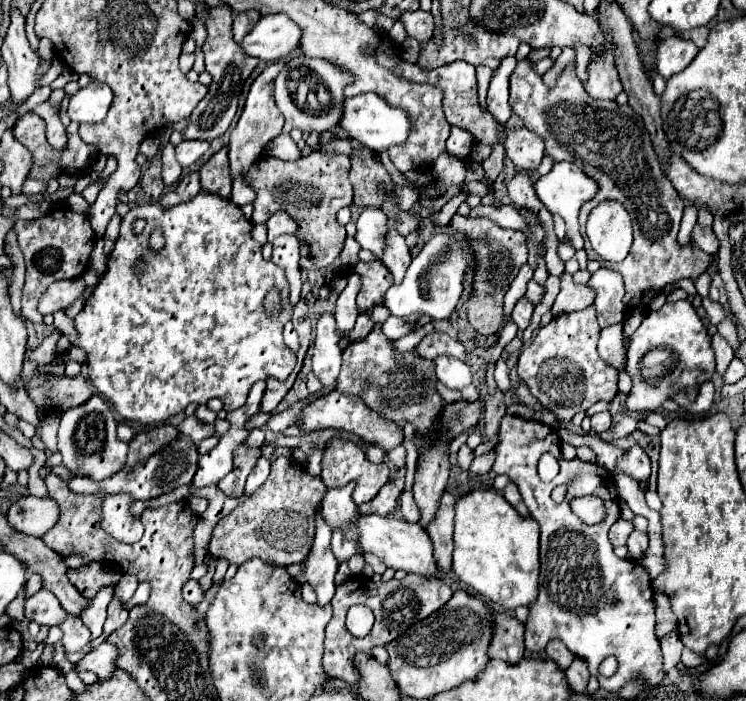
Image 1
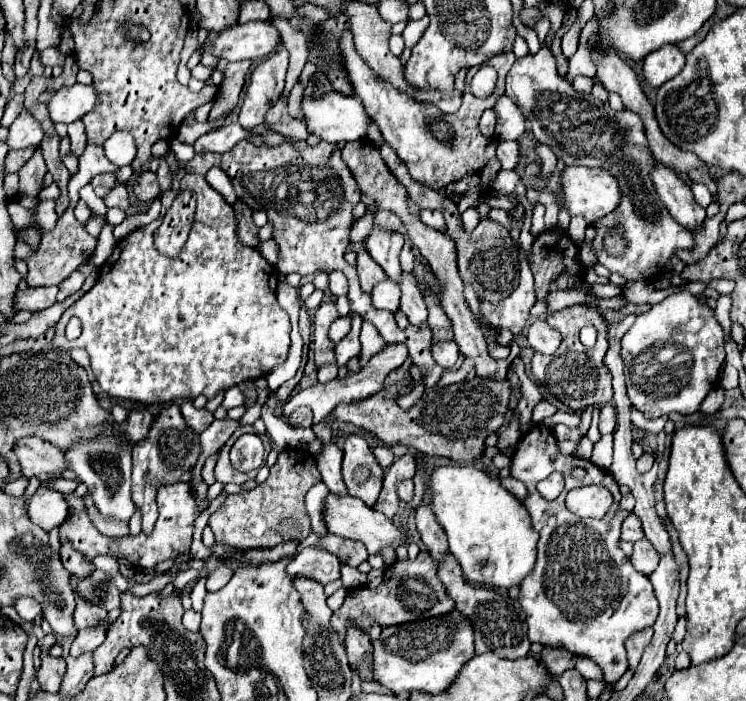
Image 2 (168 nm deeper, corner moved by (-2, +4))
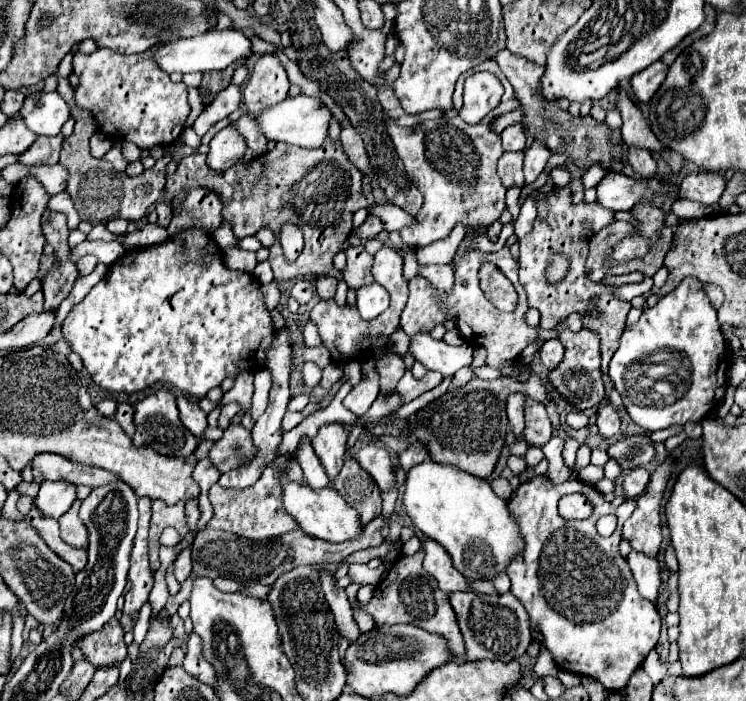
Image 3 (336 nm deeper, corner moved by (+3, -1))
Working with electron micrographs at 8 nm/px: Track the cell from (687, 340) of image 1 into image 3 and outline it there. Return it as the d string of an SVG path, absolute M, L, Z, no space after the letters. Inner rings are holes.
M686 277L672 293L662 297L654 307L644 309L640 319L626 327L620 337L620 347L610 361L610 379L618 389L622 403L634 423L646 431L668 429L670 425L686 425L688 421L700 423L716 405L716 389L724 383L726 393L726 341L716 319L704 285L696 277Z

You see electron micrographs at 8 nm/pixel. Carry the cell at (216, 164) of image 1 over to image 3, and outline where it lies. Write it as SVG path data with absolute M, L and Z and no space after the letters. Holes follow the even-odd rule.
M204 187L192 189L168 225L168 235L176 235L188 227L202 227L208 233L216 231L222 223L222 201L214 191Z

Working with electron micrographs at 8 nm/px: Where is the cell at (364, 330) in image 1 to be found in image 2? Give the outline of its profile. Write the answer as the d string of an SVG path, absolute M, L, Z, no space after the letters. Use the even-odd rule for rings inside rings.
M345 316L345 318L337 318L333 324L331 324L331 330L329 330L329 338L333 342L339 342L341 338L345 338L345 334L351 330L351 316Z

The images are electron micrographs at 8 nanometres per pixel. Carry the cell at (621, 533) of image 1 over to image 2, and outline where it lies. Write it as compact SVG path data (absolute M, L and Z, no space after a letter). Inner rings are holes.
M629 514L625 520L623 520L623 526L621 526L621 540L627 540L627 542L637 542L643 538L643 528L641 528L641 520L635 516L635 514Z

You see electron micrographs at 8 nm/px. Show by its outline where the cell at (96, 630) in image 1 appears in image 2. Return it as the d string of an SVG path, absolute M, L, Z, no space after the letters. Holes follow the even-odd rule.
M91 626L89 630L79 630L73 644L71 644L71 656L79 656L83 652L93 652L101 642L105 640L105 626Z

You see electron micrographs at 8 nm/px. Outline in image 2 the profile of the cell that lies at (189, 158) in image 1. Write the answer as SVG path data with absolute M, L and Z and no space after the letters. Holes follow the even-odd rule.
M229 122L229 124L223 124L221 128L211 130L205 136L201 136L193 144L193 148L195 148L195 152L207 152L207 150L209 152L229 152L239 140L245 140L246 138L249 138L258 147L264 144L260 135L253 137L243 126Z

